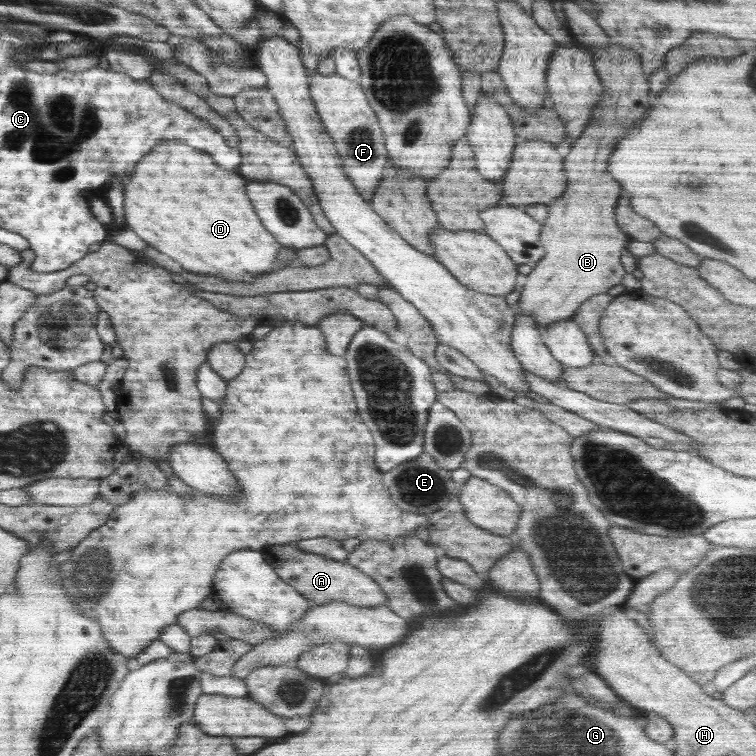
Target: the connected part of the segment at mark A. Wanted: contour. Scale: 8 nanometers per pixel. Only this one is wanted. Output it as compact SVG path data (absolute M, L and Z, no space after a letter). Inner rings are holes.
M290 544L264 547L262 554L277 576L303 594L313 606L330 604L332 601L346 602L350 606L360 606L360 608L388 606L380 585L346 562L330 560L318 554L306 554Z

